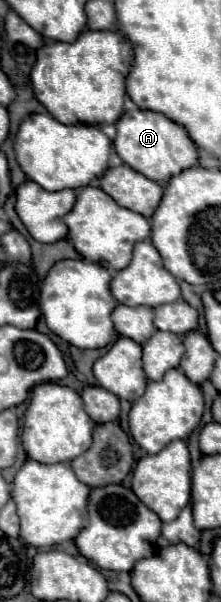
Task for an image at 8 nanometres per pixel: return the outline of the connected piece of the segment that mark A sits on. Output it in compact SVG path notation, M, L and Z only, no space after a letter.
M135 108L125 112L115 126L117 126L117 136L113 140L113 146L119 158L133 170L151 178L153 182L165 184L169 182L171 176L197 166L197 146L189 138L187 130L159 112Z

